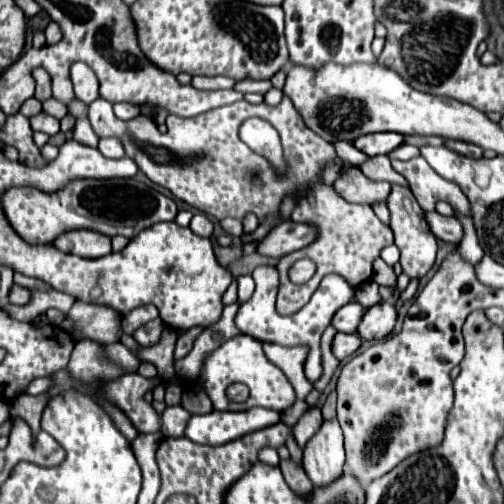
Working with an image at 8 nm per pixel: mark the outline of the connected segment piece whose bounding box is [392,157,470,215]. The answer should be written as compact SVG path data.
M414 157L410 161L392 161L392 167L408 181L410 191L414 193L418 205L424 211L434 211L434 205L438 199L450 203L454 209L458 209L464 215L470 215L470 203L466 195L460 191L460 187L454 187L454 183L442 179L424 157Z

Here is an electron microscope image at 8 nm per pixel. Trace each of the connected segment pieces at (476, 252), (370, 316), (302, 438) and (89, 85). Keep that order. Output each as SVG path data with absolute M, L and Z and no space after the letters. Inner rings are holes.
M455 210L454 215L459 219L462 227L464 227L464 237L462 237L462 241L460 241L460 243L462 243L462 245L460 245L462 255L466 257L466 261L470 261L472 265L476 265L476 263L484 257L484 251L482 251L482 247L478 245L478 239L476 239L476 231L474 231L473 222L471 218L463 216Z
M376 303L374 307L366 309L362 323L358 325L358 335L362 339L384 339L392 333L396 323L396 307L392 303Z
M310 407L310 409L298 419L298 423L292 427L298 445L304 447L306 441L320 429L320 425L322 425L322 413L320 413L320 409L318 409L318 407Z
M74 63L72 83L74 83L76 99L80 99L82 103L90 105L94 99L98 99L98 79L86 63Z

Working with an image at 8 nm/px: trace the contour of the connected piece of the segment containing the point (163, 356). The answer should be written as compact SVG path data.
M166 327L164 333L162 333L160 343L154 345L154 347L142 347L142 345L138 345L132 335L122 335L120 343L126 345L130 351L134 351L140 361L154 363L158 367L158 375L162 379L168 379L174 373L174 359L172 359L172 355L174 355L176 337L178 337L178 333Z

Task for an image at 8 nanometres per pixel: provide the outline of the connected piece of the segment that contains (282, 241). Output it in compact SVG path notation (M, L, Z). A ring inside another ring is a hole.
M282 221L256 245L256 253L264 257L280 259L292 251L306 247L308 243L314 241L314 237L316 237L316 231L312 225Z

